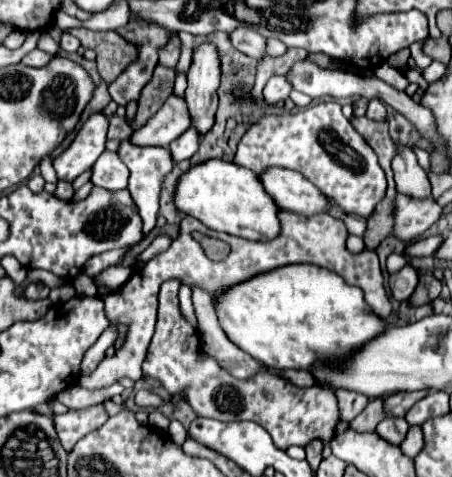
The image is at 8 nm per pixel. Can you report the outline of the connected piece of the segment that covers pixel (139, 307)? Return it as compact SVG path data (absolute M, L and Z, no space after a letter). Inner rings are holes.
M281 212L281 226L283 226L281 236L277 236L277 240L271 240L267 244L257 244L251 240L241 240L237 236L225 236L221 232L213 232L213 230L205 228L199 220L185 216L181 220L179 236L173 240L171 248L165 254L155 256L153 260L147 262L145 268L133 272L129 282L123 288L101 296L101 300L105 304L105 314L107 314L111 324L99 336L97 344L93 344L93 348L85 354L85 358L81 362L81 374L87 376L89 372L93 372L93 368L97 368L97 364L105 358L105 350L115 344L117 326L121 324L121 320L117 320L117 312L121 312L121 316L127 316L125 324L129 324L129 334L127 334L127 340L129 340L129 378L131 380L141 378L141 364L147 356L147 348L149 348L149 342L151 342L155 332L157 322L157 292L159 292L161 284L169 278L179 278L179 280L187 282L187 286L191 286L191 288L199 286L205 292L209 292L211 296L219 296L225 290L229 290L241 282L247 282L259 274L271 272L279 266L293 264L293 262L315 264L315 266L327 268L331 272L337 272L343 280L347 280L347 284L359 286L365 292L367 304L377 312L377 316L387 318L391 314L391 300L389 300L385 286L383 286L383 274L379 268L377 252L365 250L357 256L351 254L345 246L347 238L349 238L349 230L347 230L343 220L337 220L333 216L313 216L313 220L321 220L321 222L303 222L303 220L305 220L305 216L293 216L291 212ZM193 230L205 230L205 236L219 238L219 240L227 242L231 246L229 258L223 262L211 262L205 256L201 244L191 236Z

